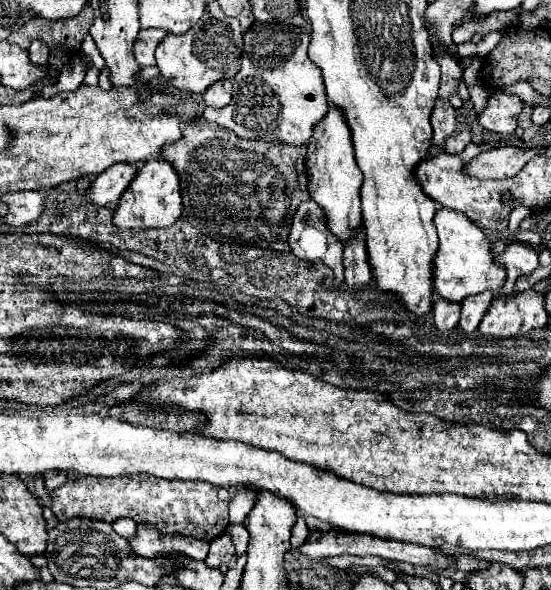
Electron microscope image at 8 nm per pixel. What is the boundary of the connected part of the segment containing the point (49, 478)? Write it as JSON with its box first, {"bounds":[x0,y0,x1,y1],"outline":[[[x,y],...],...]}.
{"bounds":[43,472,67,492],"outline":[[[47,472],[43,475],[43,478],[45,478],[45,486],[47,486],[49,492],[57,490],[57,488],[66,482],[67,476],[62,473],[64,472]]]}

